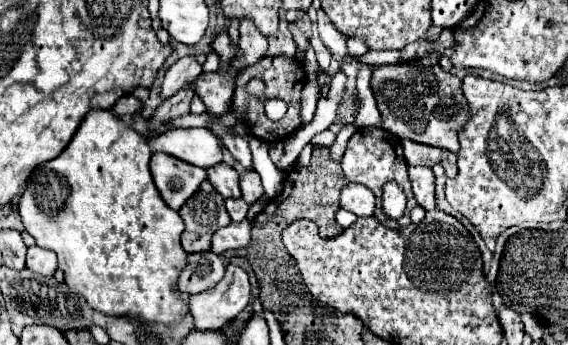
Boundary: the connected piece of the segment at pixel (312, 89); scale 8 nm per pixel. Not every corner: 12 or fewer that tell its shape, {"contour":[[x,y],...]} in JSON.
{"contour":[[318,75],[308,77],[302,89],[302,125],[314,117],[320,99]]}

